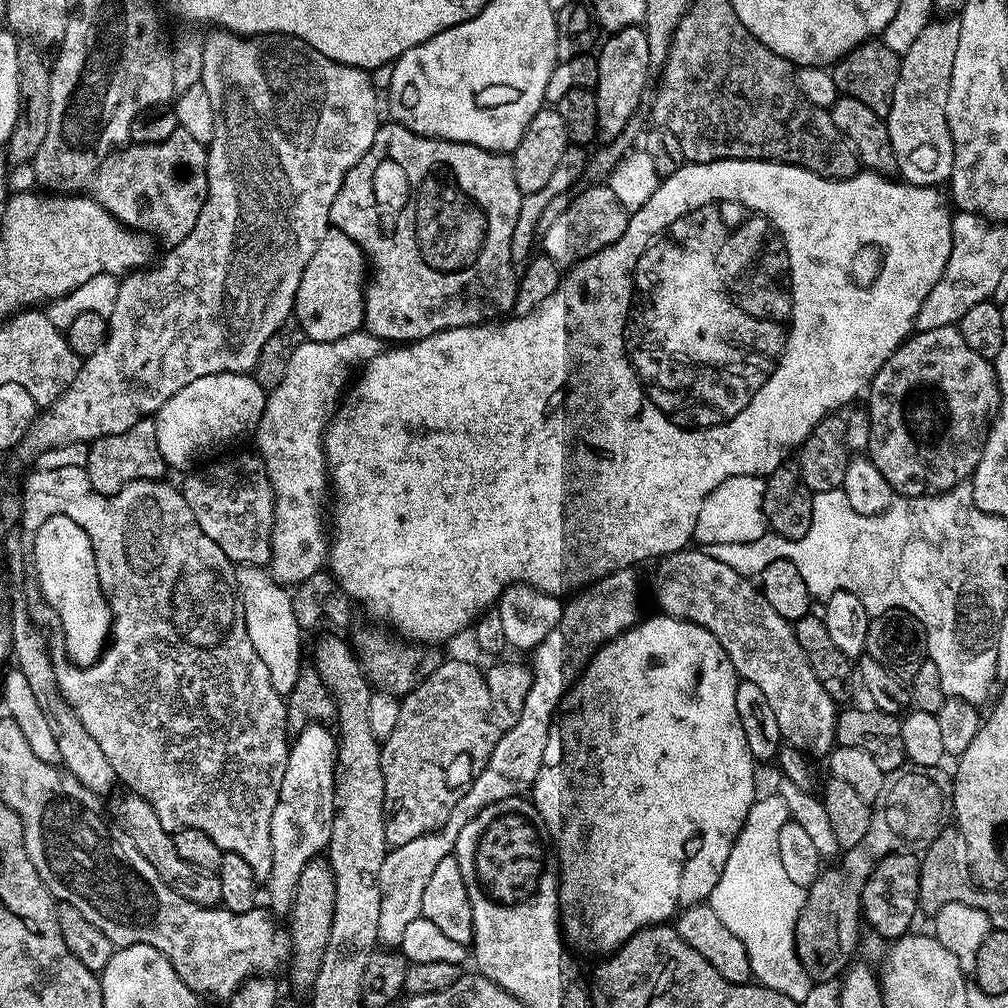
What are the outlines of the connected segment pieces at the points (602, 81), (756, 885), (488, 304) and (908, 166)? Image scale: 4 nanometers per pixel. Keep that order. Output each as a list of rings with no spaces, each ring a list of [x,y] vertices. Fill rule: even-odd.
[[[643,27],[623,28],[620,32],[611,33],[607,39],[604,45],[603,43],[599,45],[600,52],[598,48],[598,82],[594,89],[598,102],[598,136],[604,142],[622,134],[622,130],[626,130],[626,126],[633,123],[632,115],[635,114],[636,107],[644,96],[644,87],[647,86],[650,75],[650,42]]]
[[[779,794],[763,796],[761,795],[753,803],[752,809],[748,812],[748,819],[740,829],[740,835],[736,837],[732,852],[724,864],[724,872],[706,903],[714,910],[714,914],[718,914],[720,921],[746,946],[755,983],[786,994],[791,1000],[803,1002],[810,987],[810,979],[808,980],[810,972],[796,952],[796,919],[800,917],[805,907],[806,892],[801,885],[790,882],[780,861],[780,853],[776,850],[776,839],[780,828],[790,820],[786,802]]]
[[[395,122],[381,123],[379,130],[374,134],[374,142],[370,142],[370,150],[366,150],[360,161],[344,175],[344,181],[330,206],[328,215],[329,225],[342,230],[342,234],[350,237],[364,251],[370,265],[370,275],[367,277],[364,290],[363,331],[378,337],[381,342],[411,342],[426,338],[430,334],[445,332],[447,328],[487,324],[511,313],[516,307],[518,272],[510,254],[510,238],[514,234],[514,222],[518,222],[521,195],[518,182],[514,182],[511,155],[491,152],[473,144],[438,140],[434,136],[420,136],[417,132],[411,132],[409,128]]]
[[[933,19],[926,30],[918,34],[914,46],[902,53],[898,86],[894,86],[894,102],[886,119],[890,142],[894,142],[896,167],[907,183],[935,188],[951,181],[954,142],[946,122],[946,98],[950,94],[950,78],[954,70],[954,54],[958,54],[959,33],[959,19]]]

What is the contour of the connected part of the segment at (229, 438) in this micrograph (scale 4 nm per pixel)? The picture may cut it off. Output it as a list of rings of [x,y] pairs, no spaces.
[[[223,372],[194,378],[190,386],[182,386],[182,390],[178,390],[178,394],[171,396],[159,412],[155,413],[158,450],[165,465],[169,469],[188,470],[197,462],[211,457],[211,452],[216,452],[243,436],[251,437],[260,425],[265,399],[266,389],[252,374]]]

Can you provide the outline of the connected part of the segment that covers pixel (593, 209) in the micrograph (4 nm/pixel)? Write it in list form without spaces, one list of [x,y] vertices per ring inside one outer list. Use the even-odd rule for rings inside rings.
[[[588,186],[585,189],[585,192],[577,191],[569,199],[566,210],[558,214],[550,230],[542,234],[543,255],[548,256],[555,264],[561,266],[576,264],[585,256],[591,256],[593,252],[600,252],[618,242],[618,238],[622,238],[626,230],[630,214],[624,209],[622,202],[614,198],[614,190],[607,186]]]

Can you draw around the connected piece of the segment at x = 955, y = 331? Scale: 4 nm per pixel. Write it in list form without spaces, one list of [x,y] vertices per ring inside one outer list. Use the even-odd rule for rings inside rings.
[[[938,326],[938,330],[926,330],[925,332],[913,331],[908,339],[896,349],[896,353],[876,371],[876,377],[872,379],[871,385],[867,389],[867,396],[866,407],[870,418],[870,442],[866,449],[867,455],[872,464],[878,466],[878,470],[886,478],[886,482],[890,482],[893,490],[904,498],[938,496],[942,492],[950,492],[953,488],[961,487],[976,471],[988,441],[988,431],[991,430],[992,422],[996,418],[996,411],[1000,408],[1000,384],[996,380],[993,361],[982,358],[982,354],[970,350],[966,338],[962,338],[959,327],[956,326]]]

